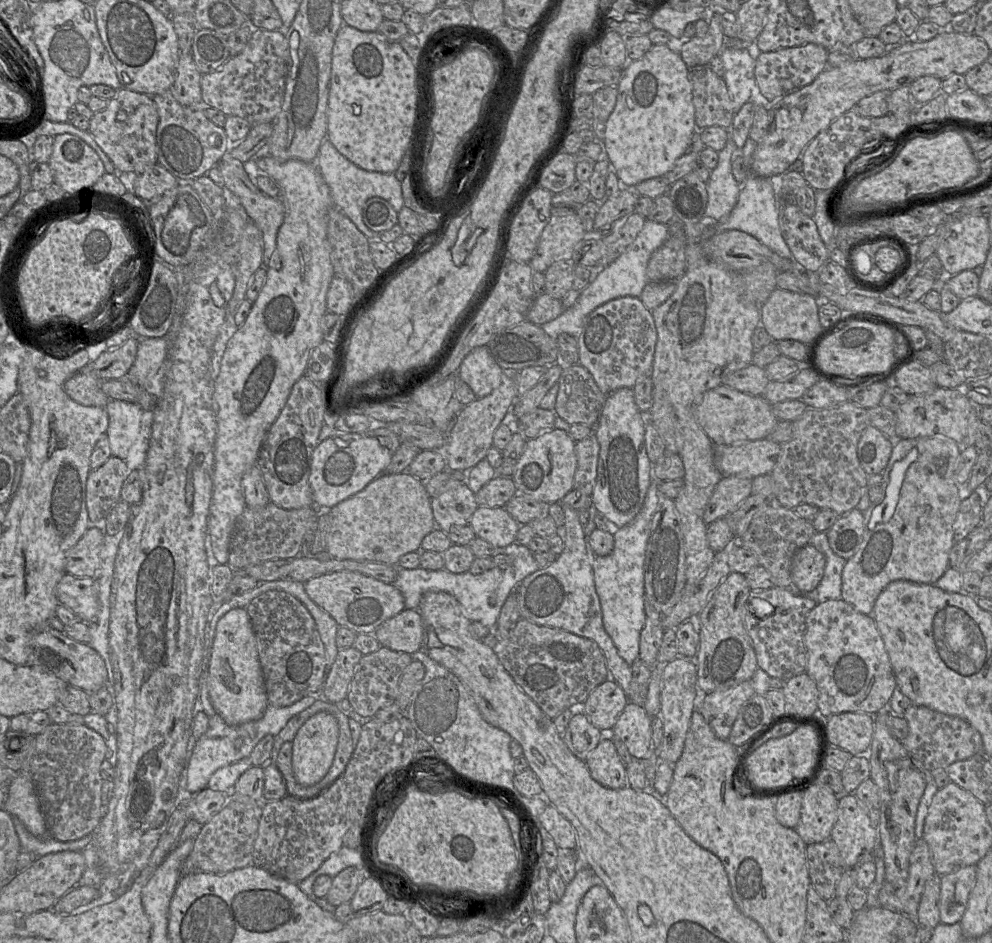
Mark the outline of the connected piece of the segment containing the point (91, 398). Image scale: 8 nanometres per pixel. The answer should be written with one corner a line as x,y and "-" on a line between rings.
77,372
64,383
64,390
72,400
83,406
105,408
110,399
101,389
102,382
102,379

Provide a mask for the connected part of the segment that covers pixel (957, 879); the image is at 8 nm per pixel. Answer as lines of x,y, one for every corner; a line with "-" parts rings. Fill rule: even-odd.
970,865
941,876
938,902
940,923
951,925
960,922
976,884
976,873
976,865

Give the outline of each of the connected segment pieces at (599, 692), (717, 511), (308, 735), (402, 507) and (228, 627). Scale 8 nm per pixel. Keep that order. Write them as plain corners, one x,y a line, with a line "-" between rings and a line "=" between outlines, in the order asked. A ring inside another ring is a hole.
612,679
597,686
584,701
583,714
600,730
612,730
629,700
=
737,476
723,477
705,506
704,522
710,525
733,512
743,500
752,495
752,480
=
328,712
316,713
301,726
292,741
292,770
298,784
312,786
325,777
332,766
338,738
338,721
=
383,473
355,495
329,509
326,551
337,560
397,565
401,556
420,552
423,538
437,526
425,483
407,474
=
245,608
232,609
217,622
207,662
206,684
215,711
227,724
239,725
263,716
268,706
267,692
256,638

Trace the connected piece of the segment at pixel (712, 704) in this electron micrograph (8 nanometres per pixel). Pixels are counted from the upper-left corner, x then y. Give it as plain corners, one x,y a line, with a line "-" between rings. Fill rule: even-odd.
751,679
707,695
700,695
699,692
696,710
701,712
719,739
728,740
740,708
754,695

